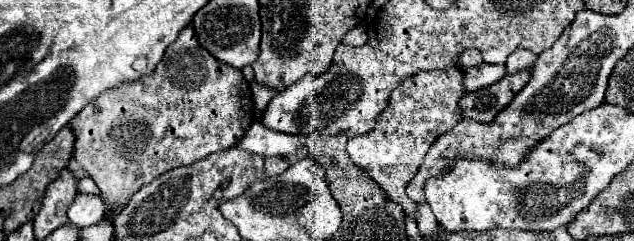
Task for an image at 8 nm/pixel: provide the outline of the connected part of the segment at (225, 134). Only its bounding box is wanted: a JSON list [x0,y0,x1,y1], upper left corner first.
[72,26,254,218]

